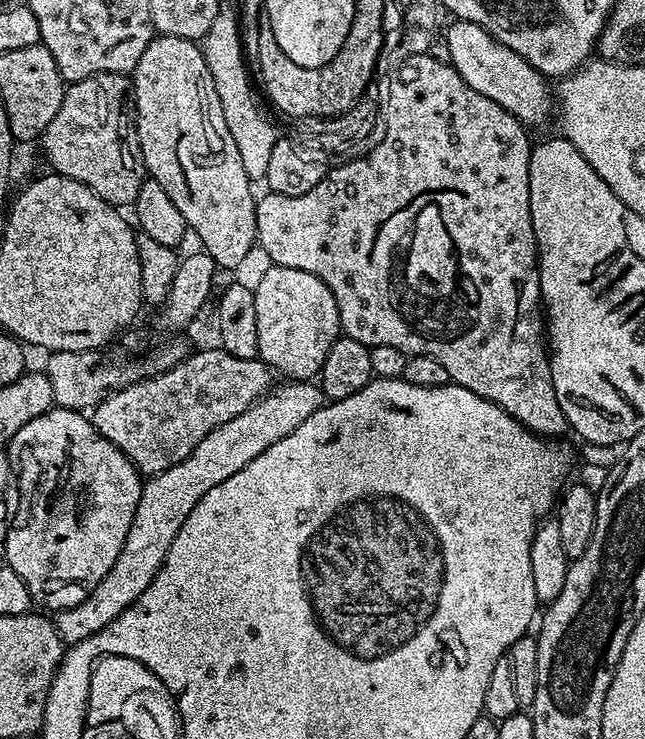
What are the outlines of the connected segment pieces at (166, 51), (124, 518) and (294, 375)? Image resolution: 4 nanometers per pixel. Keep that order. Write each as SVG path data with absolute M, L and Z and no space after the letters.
M157 35L150 42L150 46L146 46L146 50L142 54L142 58L138 58L138 66L136 71L131 73L132 90L131 99L134 101L134 119L136 121L136 133L138 134L138 142L142 150L142 158L144 159L144 167L147 175L158 182L158 186L162 186L162 190L166 190L166 195L174 202L174 206L178 206L178 210L182 214L182 218L186 218L191 235L200 239L199 247L206 253L210 254L210 258L214 258L217 269L236 268L248 255L251 254L252 248L257 247L256 243L256 201L257 197L252 196L253 181L249 180L246 169L242 162L242 157L238 152L238 145L234 140L233 134L226 124L226 117L223 114L222 102L219 101L218 91L215 89L214 78L211 77L210 67L207 65L206 58L201 52L201 45L194 40L187 40L182 37L172 37L166 35Z
M54 406L46 414L26 422L26 426L22 426L22 430L18 430L18 434L14 434L14 438L6 449L6 455L11 460L13 468L16 469L16 485L20 487L20 505L17 506L16 515L10 521L8 536L2 542L4 556L8 559L5 560L7 567L13 568L21 576L22 582L26 582L33 601L37 605L45 604L46 607L52 608L51 610L78 606L78 602L85 600L94 590L94 586L98 586L98 582L102 582L102 578L106 578L106 574L110 574L110 566L114 566L114 562L118 562L118 554L122 554L126 534L130 534L130 526L134 522L134 510L138 510L142 477L130 462L130 458L126 458L126 454L122 454L122 450L118 450L118 446L114 446L114 442L110 442L106 438L102 438L102 434L98 434L98 430L84 412L75 412L69 408Z
M268 266L268 269L260 276L260 281L254 284L256 294L256 309L258 310L258 357L263 360L273 373L280 372L289 381L297 380L311 381L313 378L319 377L322 366L326 362L326 354L330 354L330 346L334 346L334 342L341 335L340 319L338 318L338 306L334 302L334 294L330 294L330 290L317 278L314 274L306 274L306 270L294 270L293 268L277 268Z

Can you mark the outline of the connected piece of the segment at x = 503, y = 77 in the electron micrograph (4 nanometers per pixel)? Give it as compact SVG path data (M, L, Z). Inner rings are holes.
M453 19L448 33L443 33L442 39L450 46L452 67L462 74L462 78L478 94L486 94L490 102L498 102L515 120L525 126L544 124L548 120L548 111L553 111L554 96L548 93L549 81L522 54L514 54L510 46L498 42L482 26L474 22Z

